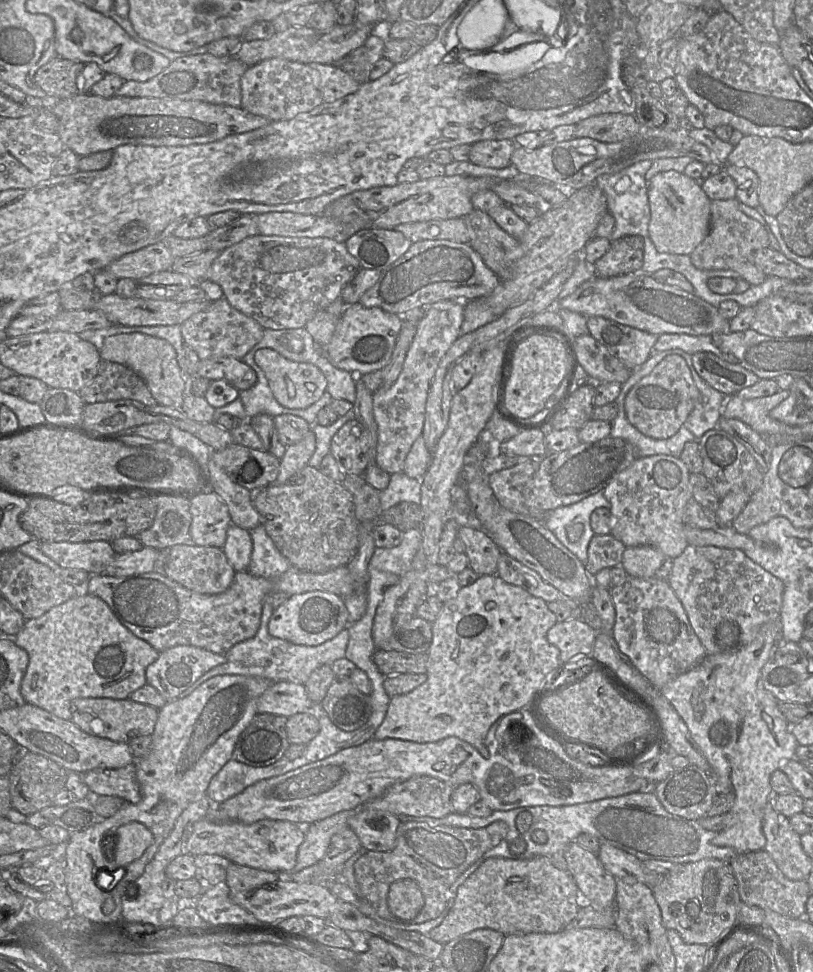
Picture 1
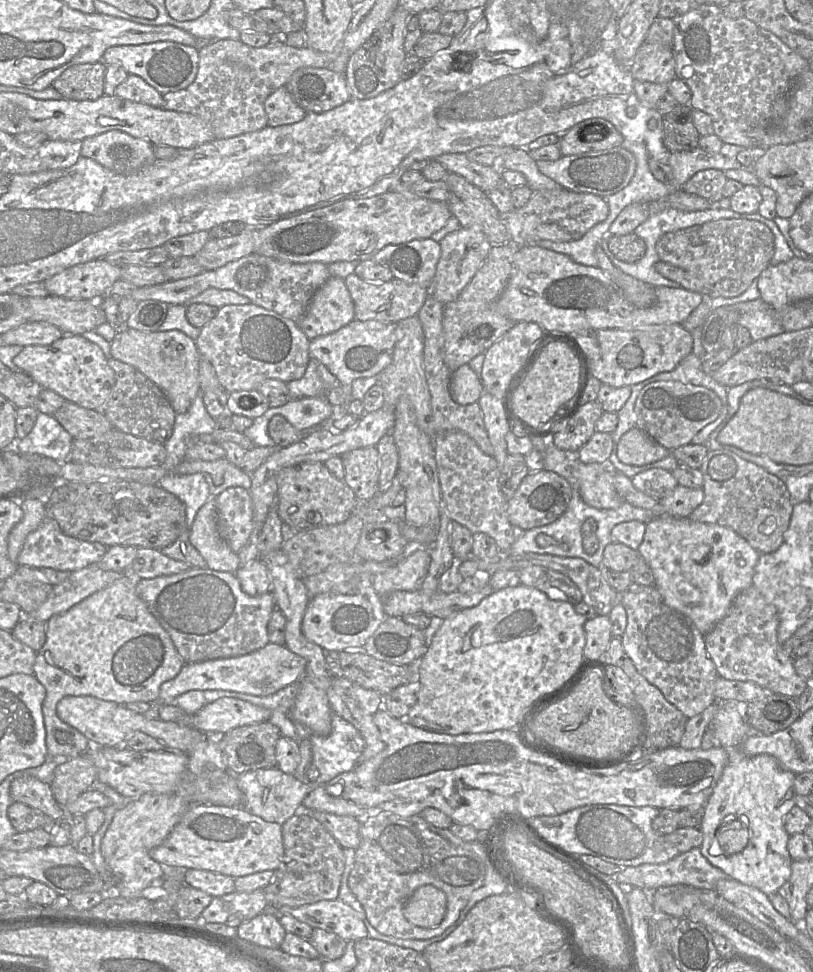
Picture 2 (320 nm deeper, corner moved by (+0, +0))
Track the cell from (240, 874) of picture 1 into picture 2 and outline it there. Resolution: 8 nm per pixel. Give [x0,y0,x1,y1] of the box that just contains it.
[237,913,286,948]

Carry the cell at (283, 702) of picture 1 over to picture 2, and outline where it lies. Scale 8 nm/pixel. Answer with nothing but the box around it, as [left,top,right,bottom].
[188,697,270,736]

